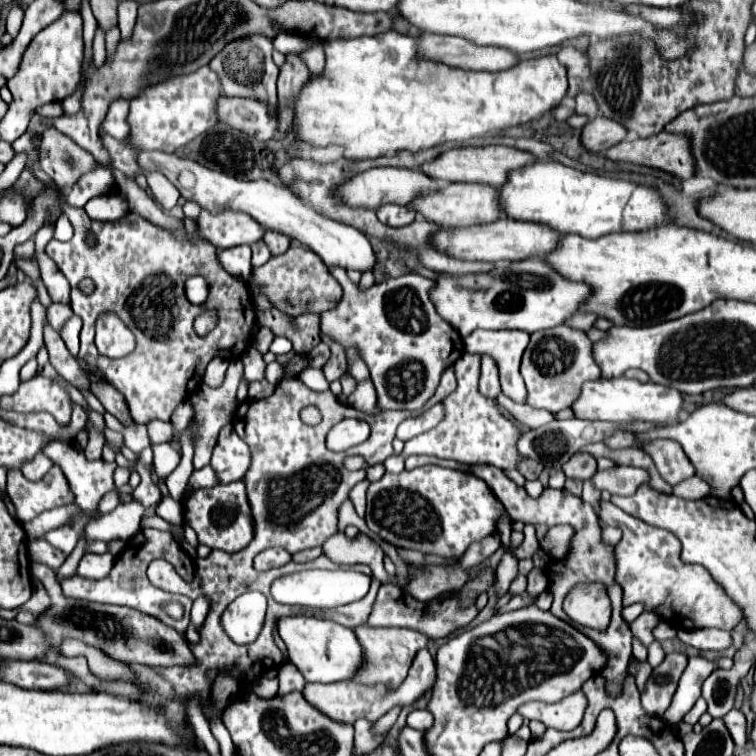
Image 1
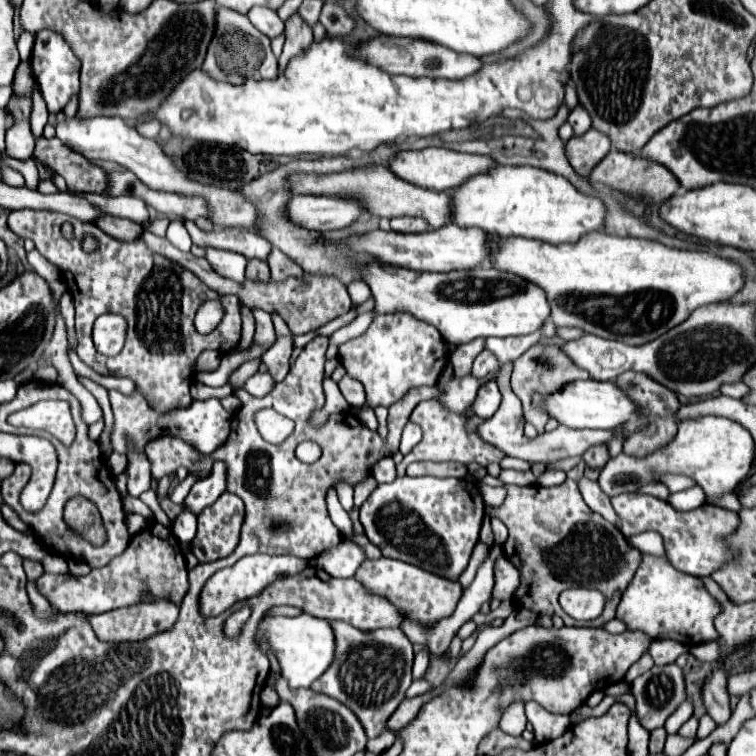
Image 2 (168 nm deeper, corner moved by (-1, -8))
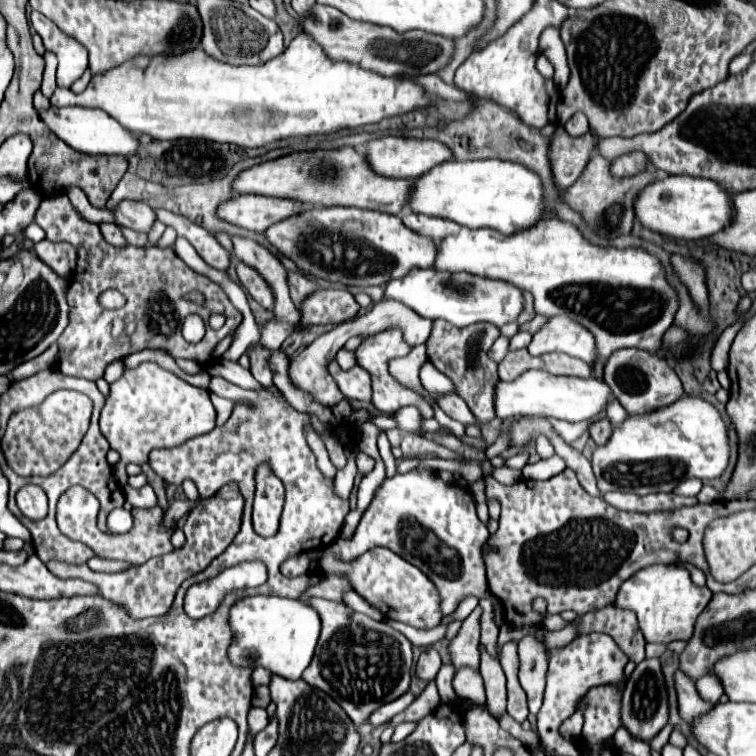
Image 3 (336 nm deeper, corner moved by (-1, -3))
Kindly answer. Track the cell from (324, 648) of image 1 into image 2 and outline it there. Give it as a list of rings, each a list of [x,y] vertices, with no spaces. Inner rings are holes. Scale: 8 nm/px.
[[[266,612],[256,628],[254,642],[260,652],[264,652],[262,642],[268,642],[268,652],[276,656],[280,664],[280,674],[282,678],[288,680],[290,688],[308,688],[312,680],[316,680],[326,670],[326,666],[330,666],[334,656],[334,636],[330,624],[310,614],[288,618],[288,616],[274,616]]]

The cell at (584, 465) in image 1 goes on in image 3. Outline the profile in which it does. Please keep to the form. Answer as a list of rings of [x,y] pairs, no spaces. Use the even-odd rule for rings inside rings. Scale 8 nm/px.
[[[600,419],[590,425],[590,437],[594,439],[596,445],[606,445],[606,441],[610,439],[610,433],[612,433],[612,425],[608,419]]]

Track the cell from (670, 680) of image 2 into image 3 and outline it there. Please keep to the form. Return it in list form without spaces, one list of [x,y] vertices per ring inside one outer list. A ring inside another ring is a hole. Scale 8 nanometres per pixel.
[[[644,659],[626,681],[622,695],[622,725],[638,739],[650,741],[668,723],[668,691],[660,659]]]

